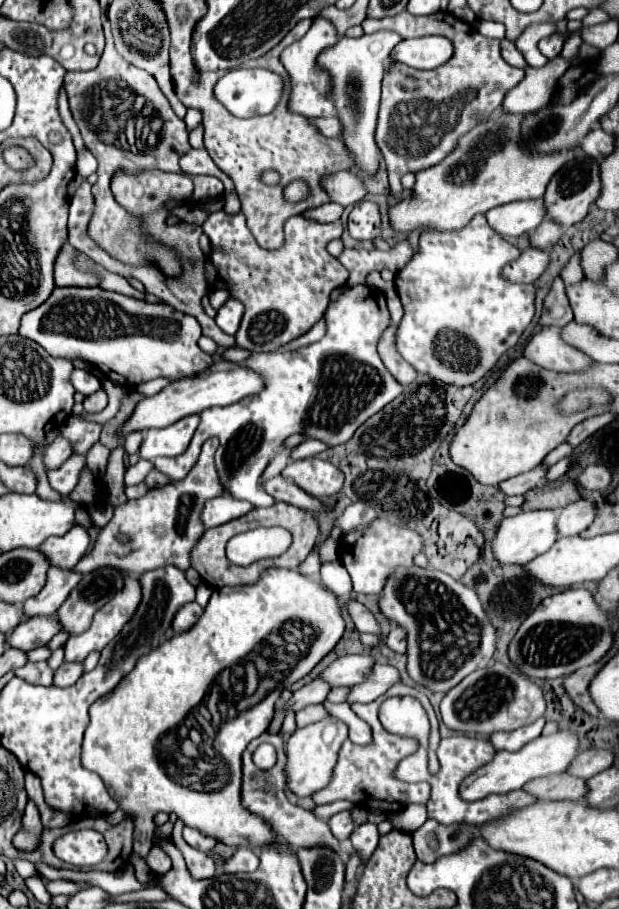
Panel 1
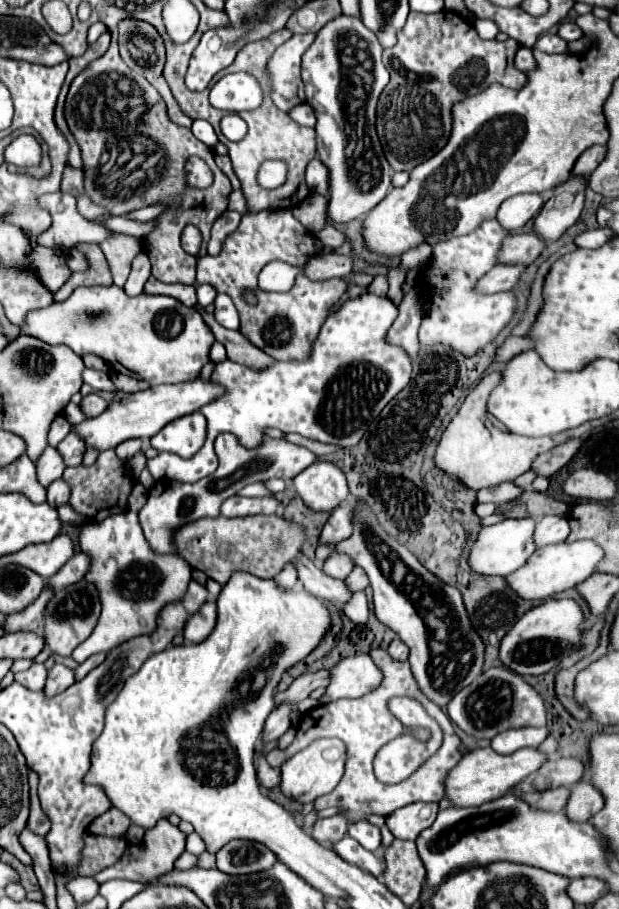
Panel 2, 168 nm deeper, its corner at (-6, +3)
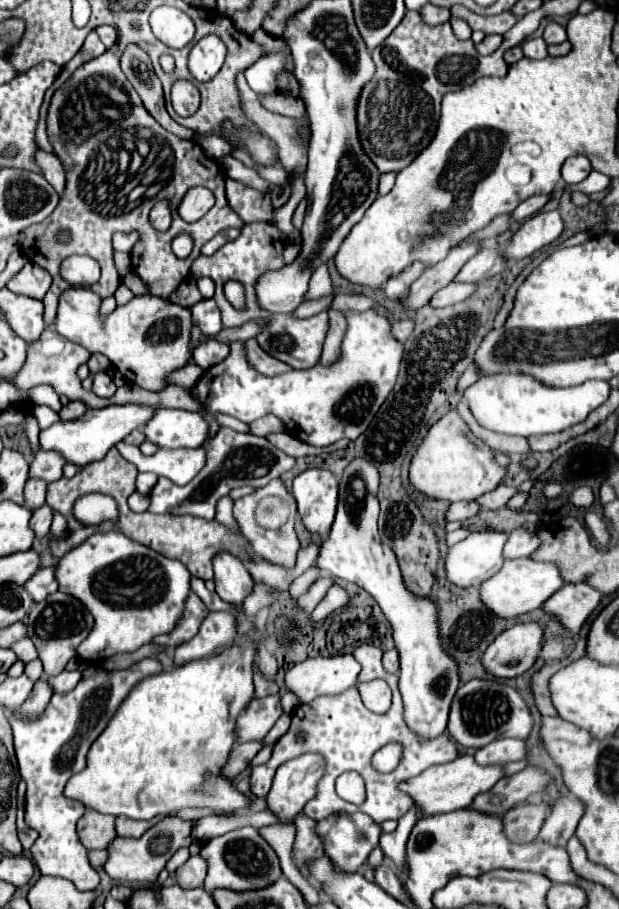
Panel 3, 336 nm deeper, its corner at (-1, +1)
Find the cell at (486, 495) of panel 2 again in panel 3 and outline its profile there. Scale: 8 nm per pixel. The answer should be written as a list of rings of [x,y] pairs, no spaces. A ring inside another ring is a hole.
[[[454,502],[448,508],[446,520],[448,522],[464,522],[464,520],[476,516],[478,510],[480,510],[480,506],[476,502]]]

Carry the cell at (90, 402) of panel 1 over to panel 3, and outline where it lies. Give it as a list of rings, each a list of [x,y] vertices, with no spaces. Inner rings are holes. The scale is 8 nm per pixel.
[[[68,402],[58,414],[60,414],[60,420],[76,420],[76,418],[82,416],[86,410],[88,410],[86,404],[80,404],[80,402]]]

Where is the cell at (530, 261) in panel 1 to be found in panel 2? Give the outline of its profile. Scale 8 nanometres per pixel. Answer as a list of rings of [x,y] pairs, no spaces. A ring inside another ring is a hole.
[[[497,264],[493,270],[489,270],[477,284],[479,292],[493,294],[493,292],[505,292],[517,286],[521,274],[527,270],[527,266],[513,266],[513,264]]]

